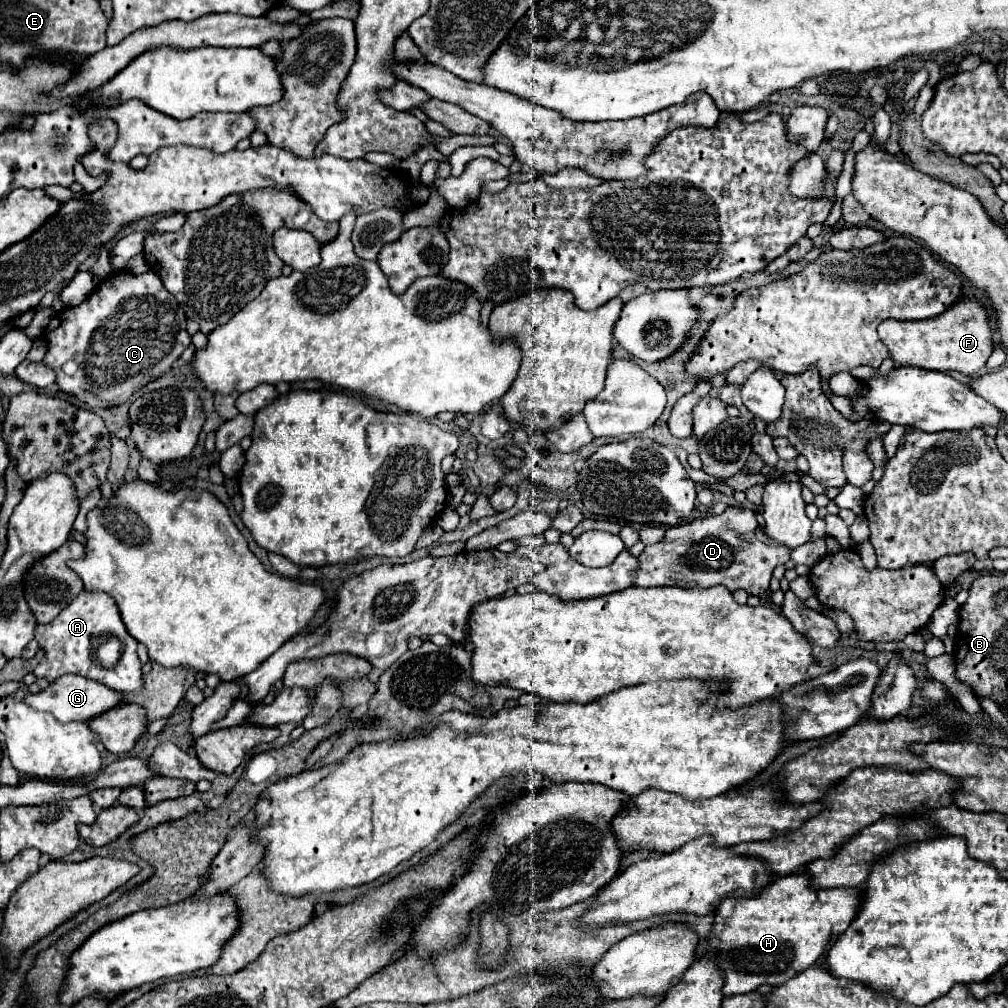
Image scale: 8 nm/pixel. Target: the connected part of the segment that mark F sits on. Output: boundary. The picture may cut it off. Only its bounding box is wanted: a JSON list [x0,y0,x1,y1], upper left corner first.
[879,298,993,376]

